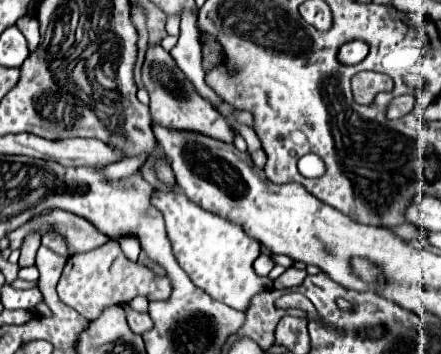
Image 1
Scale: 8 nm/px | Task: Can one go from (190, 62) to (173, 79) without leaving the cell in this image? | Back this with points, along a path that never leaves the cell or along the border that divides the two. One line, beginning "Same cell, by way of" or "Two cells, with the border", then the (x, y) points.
Two cells, with the border (170, 52), (179, 69), (193, 83), (197, 93), (216, 107)

